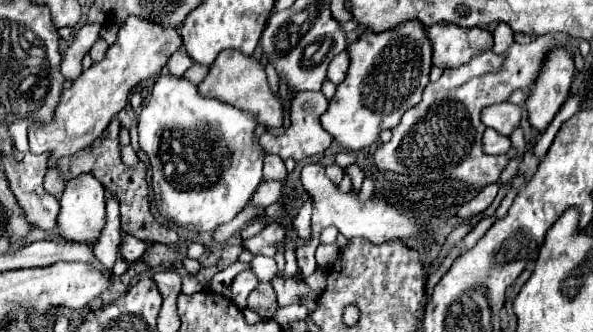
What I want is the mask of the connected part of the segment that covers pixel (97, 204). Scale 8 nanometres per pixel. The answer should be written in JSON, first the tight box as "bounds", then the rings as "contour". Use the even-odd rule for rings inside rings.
{"bounds":[59,173,105,243],"contour":[[[85,173],[81,177],[71,179],[65,185],[65,191],[63,191],[59,203],[61,203],[59,235],[63,239],[91,243],[99,237],[99,231],[105,225],[105,187],[91,173]]]}

